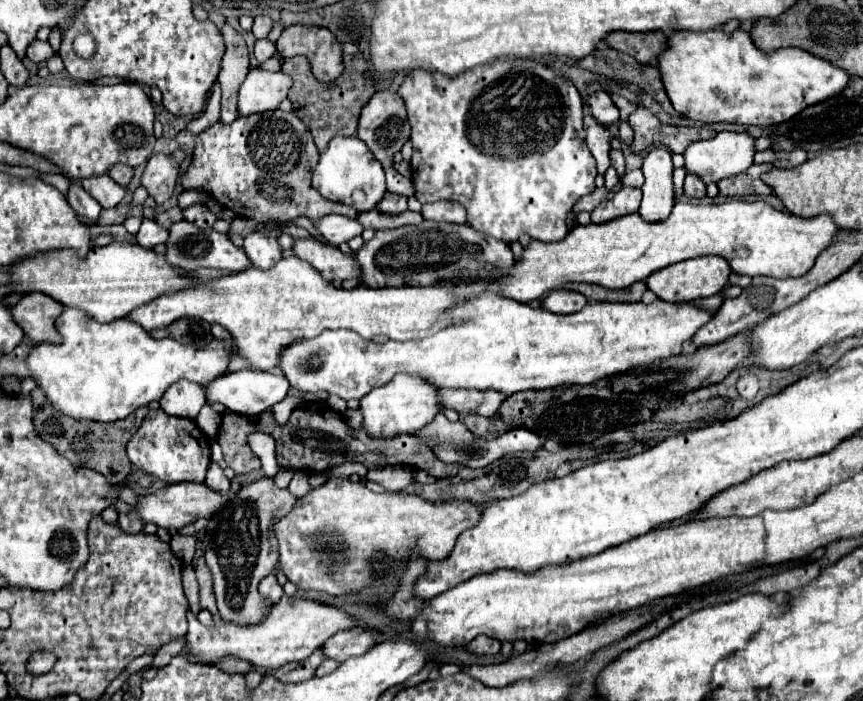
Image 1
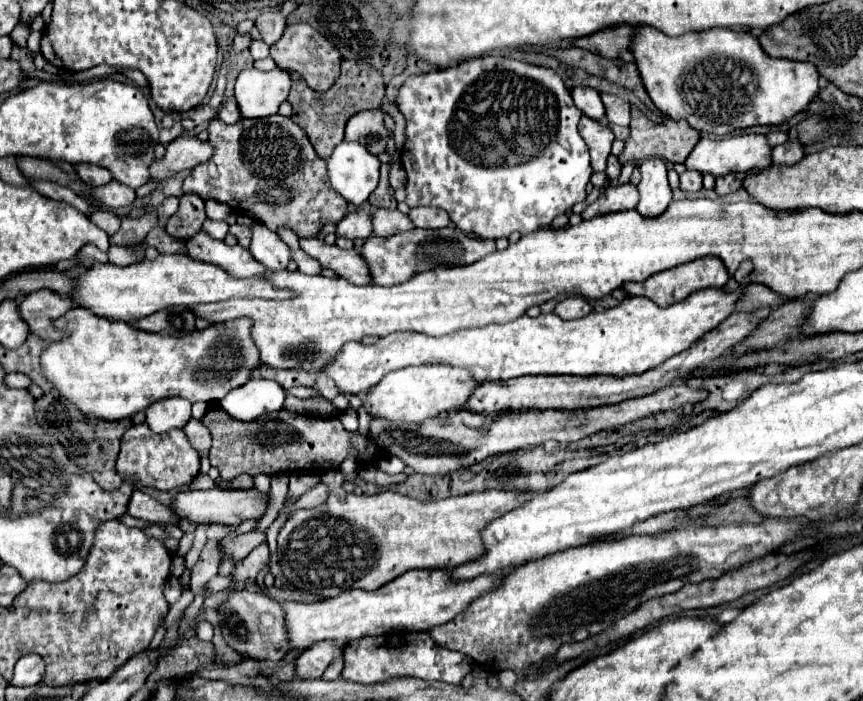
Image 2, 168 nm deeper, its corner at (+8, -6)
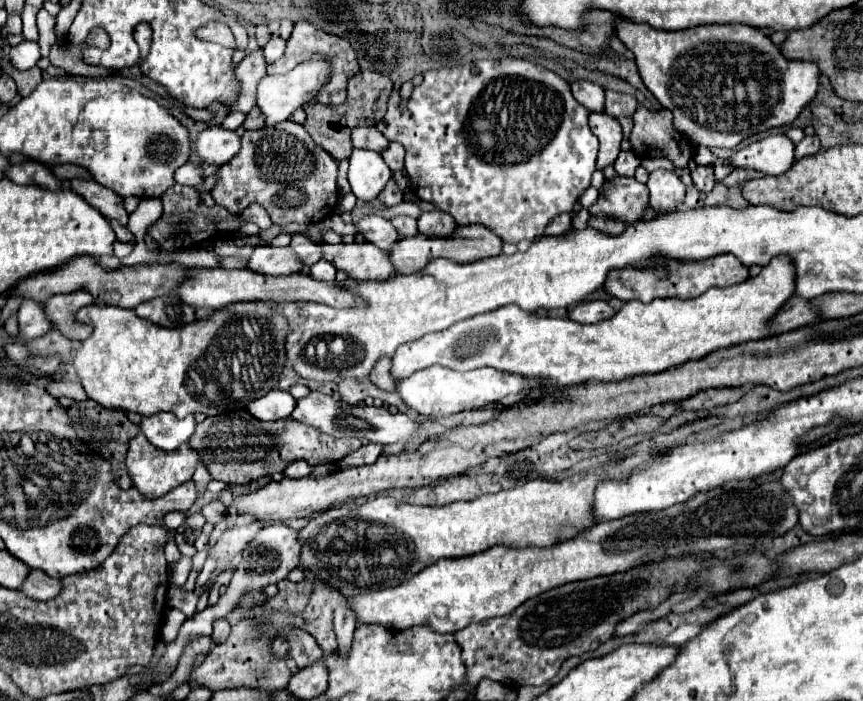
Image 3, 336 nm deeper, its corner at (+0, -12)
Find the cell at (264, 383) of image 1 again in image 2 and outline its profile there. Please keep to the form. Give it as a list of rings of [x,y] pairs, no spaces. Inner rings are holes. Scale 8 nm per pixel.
[[[251,378],[247,384],[233,388],[223,400],[219,400],[219,408],[227,412],[235,420],[255,420],[267,412],[275,412],[283,408],[285,390],[271,380]]]

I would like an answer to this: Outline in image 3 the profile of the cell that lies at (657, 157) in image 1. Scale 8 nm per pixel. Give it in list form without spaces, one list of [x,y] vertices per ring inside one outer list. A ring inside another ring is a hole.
[[[655,170],[649,174],[647,188],[651,194],[651,208],[659,214],[675,212],[685,198],[685,184],[671,170]]]

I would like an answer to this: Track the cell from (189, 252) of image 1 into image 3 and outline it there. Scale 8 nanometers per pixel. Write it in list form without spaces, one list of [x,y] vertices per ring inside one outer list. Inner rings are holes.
[[[257,246],[253,250],[253,256],[249,260],[249,268],[253,272],[269,274],[269,276],[281,276],[281,274],[293,274],[301,270],[299,258],[291,254],[287,248],[273,248],[273,246]]]

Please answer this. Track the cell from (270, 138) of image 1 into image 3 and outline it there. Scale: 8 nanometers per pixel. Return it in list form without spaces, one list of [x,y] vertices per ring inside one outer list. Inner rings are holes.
[[[287,120],[277,126],[247,130],[241,142],[239,154],[217,172],[219,182],[211,190],[216,204],[231,214],[241,214],[251,202],[259,202],[275,224],[319,222],[335,212],[339,198],[337,160],[317,146],[301,124]]]

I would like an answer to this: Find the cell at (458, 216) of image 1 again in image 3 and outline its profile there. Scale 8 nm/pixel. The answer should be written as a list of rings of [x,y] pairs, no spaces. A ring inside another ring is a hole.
[[[423,212],[417,220],[417,226],[419,226],[419,232],[425,234],[425,236],[449,236],[457,224],[455,220],[447,214],[447,212]]]

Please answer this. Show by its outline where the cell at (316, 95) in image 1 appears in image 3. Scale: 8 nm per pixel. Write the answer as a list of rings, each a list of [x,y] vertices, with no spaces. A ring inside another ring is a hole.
[[[359,72],[349,80],[347,88],[347,100],[341,106],[325,106],[319,102],[309,102],[305,104],[307,112],[307,122],[305,130],[311,134],[317,146],[325,148],[335,160],[345,160],[351,156],[351,130],[355,126],[375,126],[379,120],[383,120],[385,110],[387,110],[387,98],[393,90],[393,82],[387,76],[381,76],[377,72]]]

